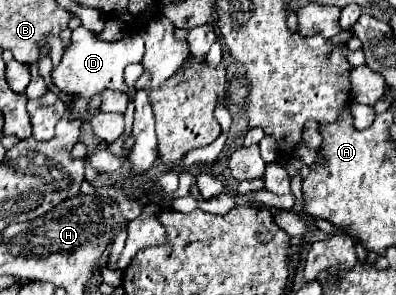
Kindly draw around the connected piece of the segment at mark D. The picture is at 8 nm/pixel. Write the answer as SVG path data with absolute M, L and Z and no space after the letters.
M79 26L79 28L73 30L71 46L65 50L61 64L57 68L53 68L51 78L53 78L53 82L59 90L65 90L69 94L79 96L79 100L75 100L71 104L73 106L73 116L79 116L81 120L87 120L89 112L85 110L85 100L95 96L95 94L101 94L105 88L125 92L123 68L131 62L141 62L143 52L145 52L145 46L143 46L143 38L139 34L127 34L123 40L103 42L103 40L97 40L91 34L91 30L87 30L85 26Z

